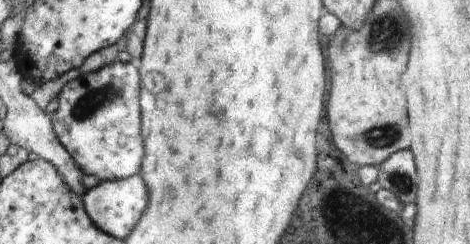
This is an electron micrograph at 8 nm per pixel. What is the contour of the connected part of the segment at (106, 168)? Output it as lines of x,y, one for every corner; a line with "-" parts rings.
114,61
101,69
85,73
67,82
57,98
57,109
50,114
55,135
86,175
95,175
99,181
130,178
139,174
143,163
141,139
141,111
139,111
139,71
131,62

